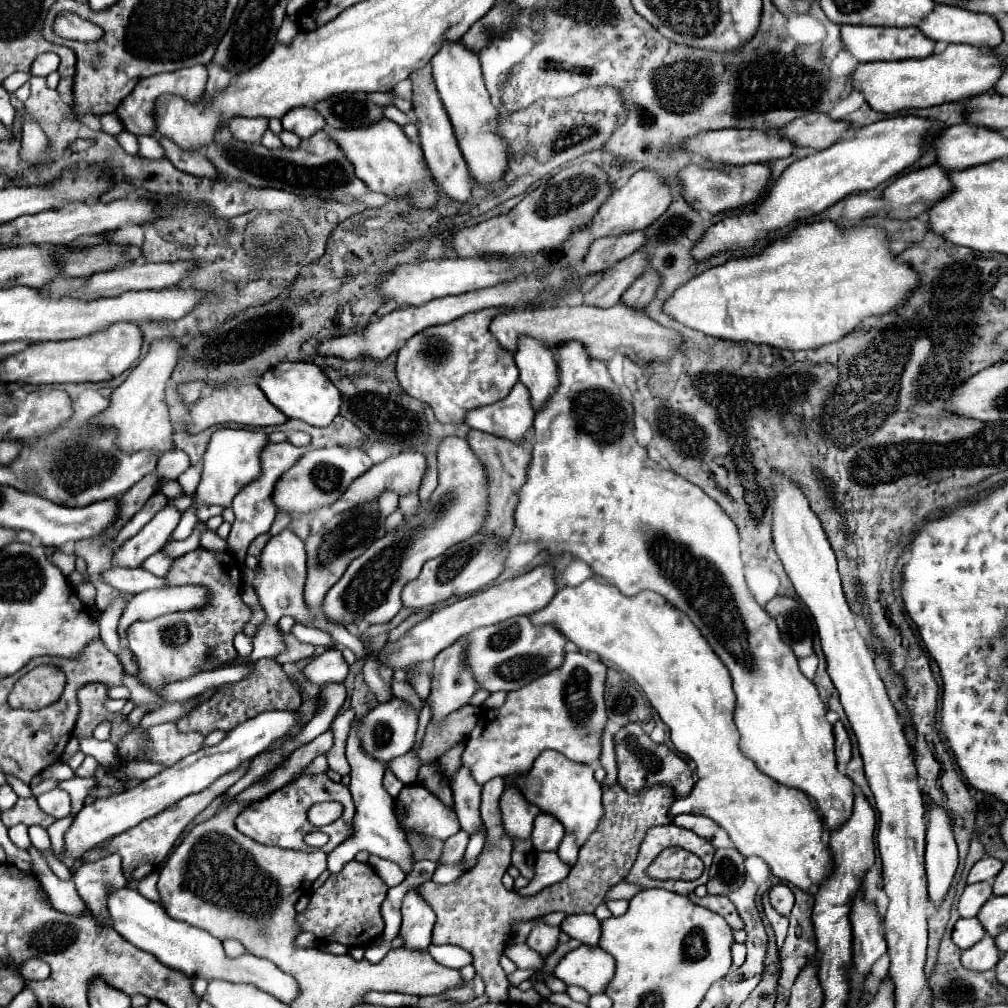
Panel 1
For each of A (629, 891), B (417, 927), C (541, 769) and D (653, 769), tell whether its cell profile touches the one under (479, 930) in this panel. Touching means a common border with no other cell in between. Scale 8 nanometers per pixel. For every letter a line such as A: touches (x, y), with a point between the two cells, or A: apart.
A: touches (612, 887)
B: touches (431, 909)
C: touches (602, 817)
D: touches (648, 786)

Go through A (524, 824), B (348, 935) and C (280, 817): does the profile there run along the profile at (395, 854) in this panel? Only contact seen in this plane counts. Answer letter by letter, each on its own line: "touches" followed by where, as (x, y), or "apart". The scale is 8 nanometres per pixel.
A: apart
B: touches (342, 866)
C: touches (351, 822)

